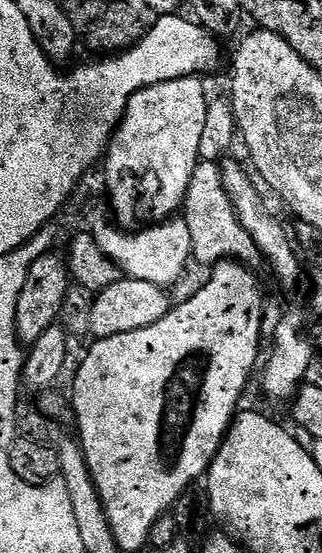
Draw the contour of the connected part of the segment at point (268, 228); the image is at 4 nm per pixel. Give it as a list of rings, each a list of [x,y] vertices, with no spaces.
[[[228,161],[221,163],[224,192],[228,192],[228,200],[232,200],[232,208],[236,212],[240,224],[248,232],[248,236],[252,236],[252,240],[264,262],[266,258],[267,264],[274,269],[279,284],[286,290],[296,289],[298,281],[302,278],[302,266],[298,263],[298,254],[294,251],[294,246],[290,243],[290,238],[286,235],[281,220],[276,215],[270,214],[269,208],[262,203],[262,194],[258,191],[259,183],[257,181],[254,183],[250,179],[251,171],[249,169],[246,171],[238,162]]]

